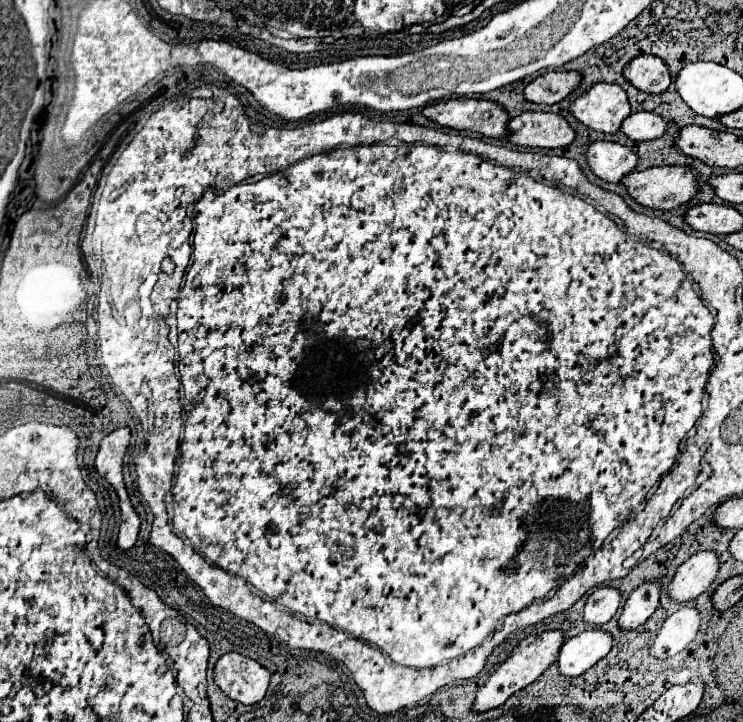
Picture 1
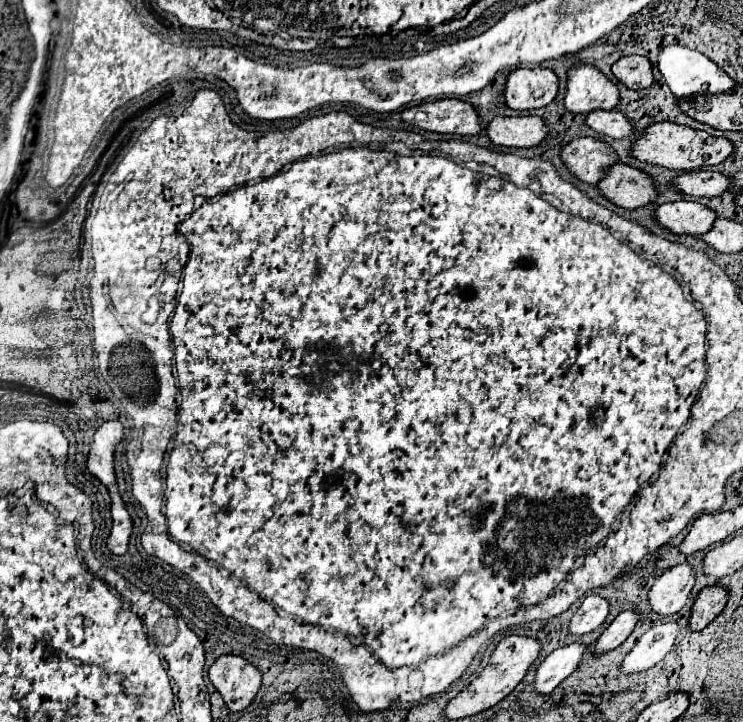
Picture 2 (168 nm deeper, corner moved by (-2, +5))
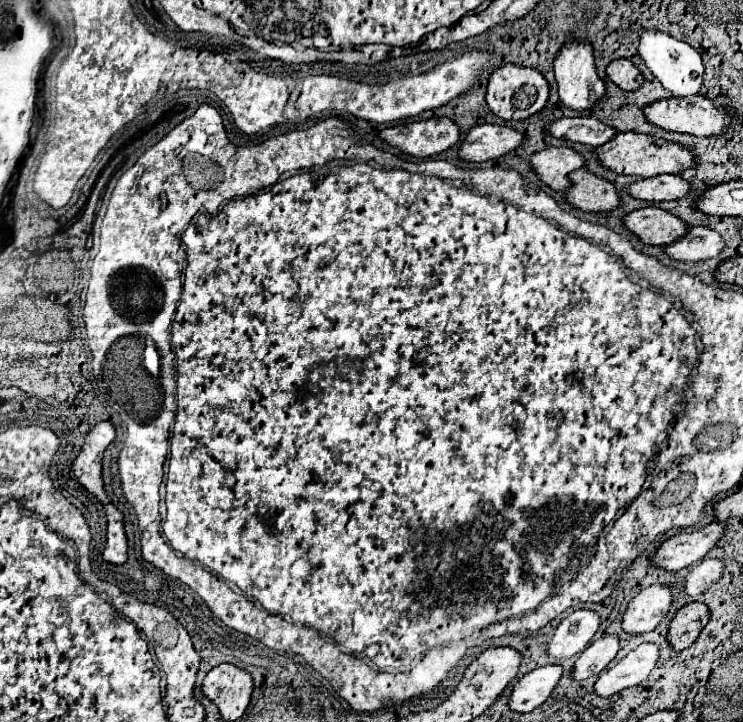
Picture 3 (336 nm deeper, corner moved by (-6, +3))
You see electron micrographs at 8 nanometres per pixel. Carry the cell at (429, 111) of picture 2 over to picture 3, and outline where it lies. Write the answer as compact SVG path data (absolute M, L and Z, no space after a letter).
M429 118L379 132L379 138L407 156L429 158L459 142L459 126L449 118Z

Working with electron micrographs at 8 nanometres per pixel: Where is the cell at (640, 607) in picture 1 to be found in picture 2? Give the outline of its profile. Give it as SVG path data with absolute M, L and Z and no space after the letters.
M623 610L601 634L601 638L595 642L595 654L607 652L617 648L627 640L627 636L633 632L635 624L639 620L639 614L635 610Z

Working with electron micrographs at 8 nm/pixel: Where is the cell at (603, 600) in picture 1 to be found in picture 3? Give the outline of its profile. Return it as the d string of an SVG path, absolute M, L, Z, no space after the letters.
M575 610L569 614L555 630L547 646L547 654L551 658L567 660L587 648L591 638L599 628L599 614L591 610Z

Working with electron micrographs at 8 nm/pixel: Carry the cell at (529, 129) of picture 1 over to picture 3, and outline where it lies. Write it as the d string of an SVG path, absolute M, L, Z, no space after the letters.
M481 124L473 126L465 140L459 144L459 158L467 162L487 162L497 160L499 156L515 150L521 144L523 136L507 126L495 124Z

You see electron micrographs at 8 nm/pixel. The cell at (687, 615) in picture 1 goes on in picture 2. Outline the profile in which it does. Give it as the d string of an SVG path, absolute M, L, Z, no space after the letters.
M665 620L647 630L637 646L625 656L623 672L643 672L657 662L661 662L675 646L677 634L681 630L679 620Z

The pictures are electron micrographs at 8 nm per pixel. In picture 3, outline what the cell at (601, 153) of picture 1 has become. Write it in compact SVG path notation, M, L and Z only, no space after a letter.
M565 146L545 148L531 156L531 170L537 174L541 182L545 182L551 190L565 190L571 186L569 172L583 168L583 158Z

